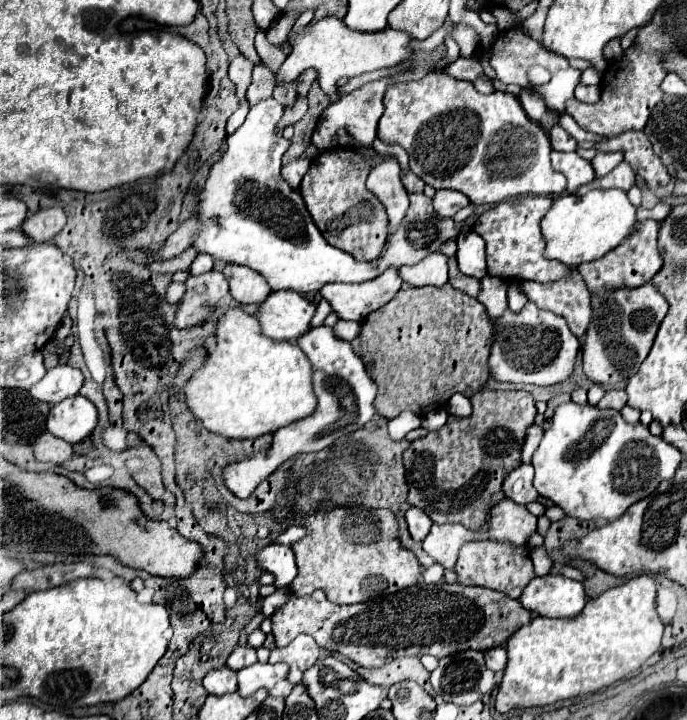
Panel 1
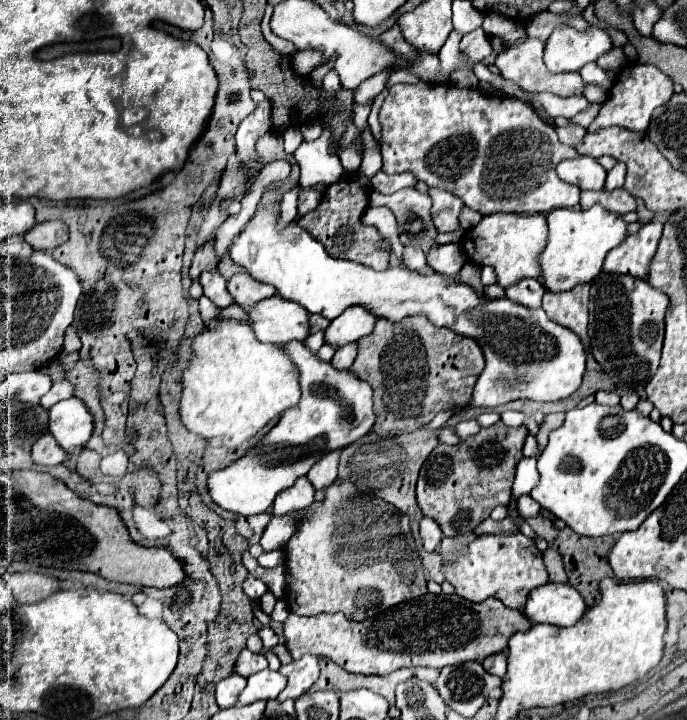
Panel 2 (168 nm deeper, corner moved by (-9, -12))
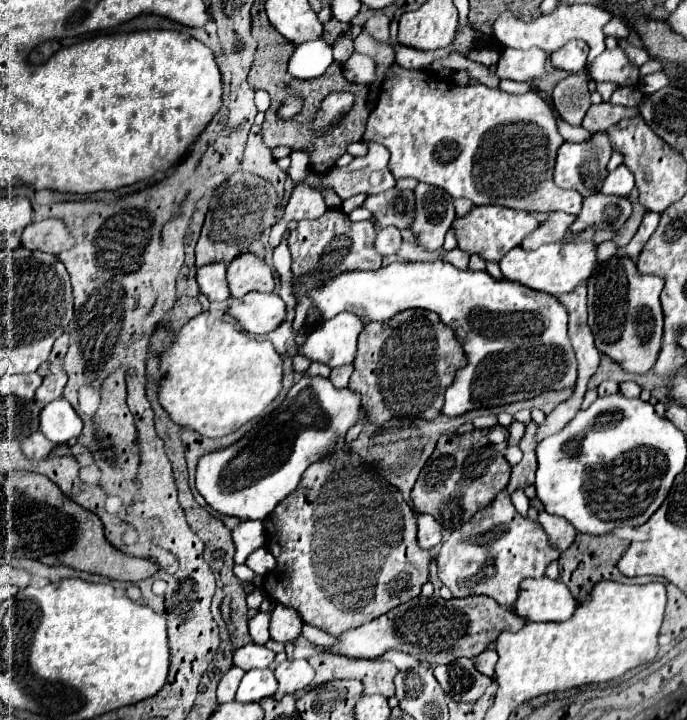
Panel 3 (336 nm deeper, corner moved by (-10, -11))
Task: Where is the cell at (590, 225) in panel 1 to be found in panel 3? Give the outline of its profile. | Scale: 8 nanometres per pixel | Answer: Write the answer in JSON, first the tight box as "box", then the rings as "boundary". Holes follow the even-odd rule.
{"box":[500,227,598,295],"boundary":[[[588,227],[580,233],[564,235],[562,239],[552,241],[536,251],[522,251],[522,247],[516,247],[500,261],[500,271],[502,271],[504,279],[522,283],[536,291],[544,291],[550,295],[570,293],[570,291],[574,291],[576,285],[586,283],[590,273],[598,267],[596,243],[594,243],[596,233],[598,233],[598,227]]]}

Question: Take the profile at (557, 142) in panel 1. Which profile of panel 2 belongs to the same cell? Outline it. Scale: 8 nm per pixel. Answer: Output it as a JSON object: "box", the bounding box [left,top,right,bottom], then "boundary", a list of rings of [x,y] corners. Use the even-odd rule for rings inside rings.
{"box":[557,124,587,146],"boundary":[[[569,124],[569,126],[565,126],[565,128],[557,128],[557,134],[559,134],[559,140],[561,140],[563,144],[575,146],[575,144],[587,134],[587,130],[581,128],[581,126],[577,126],[577,124]]]}

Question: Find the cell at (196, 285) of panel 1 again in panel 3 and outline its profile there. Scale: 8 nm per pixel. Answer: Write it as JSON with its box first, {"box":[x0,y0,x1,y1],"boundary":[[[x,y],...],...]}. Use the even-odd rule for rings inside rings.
{"box":[198,263,230,303],"boundary":[[[212,263],[198,269],[198,287],[200,291],[210,299],[224,303],[230,299],[230,289],[226,281],[226,265],[224,263]]]}

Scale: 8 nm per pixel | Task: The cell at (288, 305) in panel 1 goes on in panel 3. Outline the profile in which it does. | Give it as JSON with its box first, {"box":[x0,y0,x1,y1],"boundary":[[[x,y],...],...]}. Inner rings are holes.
{"box":[230,293,286,335],"boundary":[[[248,293],[242,301],[230,299],[230,315],[252,335],[266,335],[286,319],[286,303],[278,293]]]}

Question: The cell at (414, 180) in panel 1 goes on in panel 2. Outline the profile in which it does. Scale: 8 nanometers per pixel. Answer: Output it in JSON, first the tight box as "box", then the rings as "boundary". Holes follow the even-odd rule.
{"box":[371,170,417,194],"boundary":[[[379,170],[375,174],[375,178],[371,178],[371,184],[377,192],[383,192],[383,194],[393,194],[405,186],[413,186],[417,180],[409,174],[395,174],[395,176],[389,176],[385,174],[383,170]]]}

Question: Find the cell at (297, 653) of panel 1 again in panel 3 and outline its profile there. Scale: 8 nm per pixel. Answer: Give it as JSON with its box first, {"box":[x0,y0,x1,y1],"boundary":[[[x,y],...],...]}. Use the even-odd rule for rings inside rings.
{"box":[274,659,314,699],"boundary":[[[294,659],[282,661],[276,667],[274,675],[278,679],[278,691],[274,693],[274,699],[282,699],[284,695],[292,695],[308,687],[314,679],[314,669],[306,659]]]}

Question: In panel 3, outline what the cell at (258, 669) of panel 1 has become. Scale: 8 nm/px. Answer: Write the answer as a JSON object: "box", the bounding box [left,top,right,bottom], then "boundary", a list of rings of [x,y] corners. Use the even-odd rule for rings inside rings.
{"box":[236,669,278,703],"boundary":[[[252,669],[242,677],[236,693],[236,701],[254,703],[254,701],[260,701],[262,697],[274,695],[276,689],[278,689],[278,683],[270,669]]]}

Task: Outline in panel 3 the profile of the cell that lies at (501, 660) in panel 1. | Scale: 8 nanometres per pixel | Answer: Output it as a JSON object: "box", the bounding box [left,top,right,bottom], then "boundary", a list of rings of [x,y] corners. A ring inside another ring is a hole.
{"box":[474,647,498,677],"boundary":[[[494,647],[486,649],[484,653],[480,653],[476,659],[474,659],[474,665],[478,667],[478,671],[482,671],[484,675],[488,677],[494,677],[494,665],[496,665],[496,659],[498,659],[498,653]]]}

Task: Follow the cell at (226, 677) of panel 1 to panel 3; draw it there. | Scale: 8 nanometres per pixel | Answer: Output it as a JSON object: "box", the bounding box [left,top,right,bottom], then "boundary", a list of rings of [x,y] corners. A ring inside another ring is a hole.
{"box":[218,667,244,703],"boundary":[[[232,667],[220,681],[218,685],[218,703],[230,703],[234,701],[234,695],[236,695],[236,689],[238,689],[238,683],[240,679],[244,677],[244,671],[240,671],[238,667]]]}

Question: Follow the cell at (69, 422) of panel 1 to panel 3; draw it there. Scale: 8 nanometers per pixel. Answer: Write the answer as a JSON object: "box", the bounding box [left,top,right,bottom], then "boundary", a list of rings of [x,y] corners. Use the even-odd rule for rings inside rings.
{"box":[40,399,82,445],"boundary":[[[66,399],[48,403],[40,413],[40,431],[54,443],[64,445],[82,433],[82,419]]]}

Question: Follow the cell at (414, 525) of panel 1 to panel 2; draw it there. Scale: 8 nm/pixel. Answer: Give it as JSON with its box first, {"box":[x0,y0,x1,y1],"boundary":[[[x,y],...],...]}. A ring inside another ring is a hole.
{"box":[421,518,443,552],"boundary":[[[423,518],[423,520],[421,520],[421,542],[423,542],[423,548],[425,548],[427,552],[433,552],[433,550],[439,546],[441,538],[443,538],[443,532],[441,532],[441,528],[435,524],[435,520]]]}

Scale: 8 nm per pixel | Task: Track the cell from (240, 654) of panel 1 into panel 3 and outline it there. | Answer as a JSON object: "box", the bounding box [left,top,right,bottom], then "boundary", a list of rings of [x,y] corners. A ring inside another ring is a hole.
{"box":[234,643,274,671],"boundary":[[[248,643],[234,653],[234,665],[244,671],[266,669],[272,661],[274,661],[274,653],[268,651],[264,645],[256,645],[256,643]]]}

